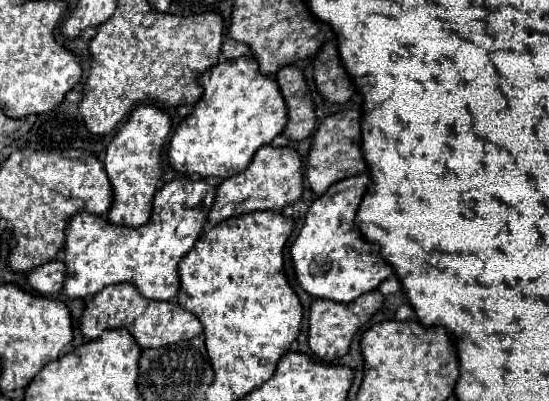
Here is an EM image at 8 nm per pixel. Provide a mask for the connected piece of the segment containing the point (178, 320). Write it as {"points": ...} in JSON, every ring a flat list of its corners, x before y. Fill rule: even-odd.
{"points":[[127,283,109,285,103,291,99,291,97,295,93,295,87,301,85,311,79,319,79,329,81,329,83,337,87,337,87,339,97,339,105,329,119,329,119,327,125,327,141,349,163,347,163,345,173,345,179,341,187,341,187,339,197,337,203,331,197,317,193,317,189,311,181,309,175,301,145,299,137,293,137,289,133,285,127,285]]}

